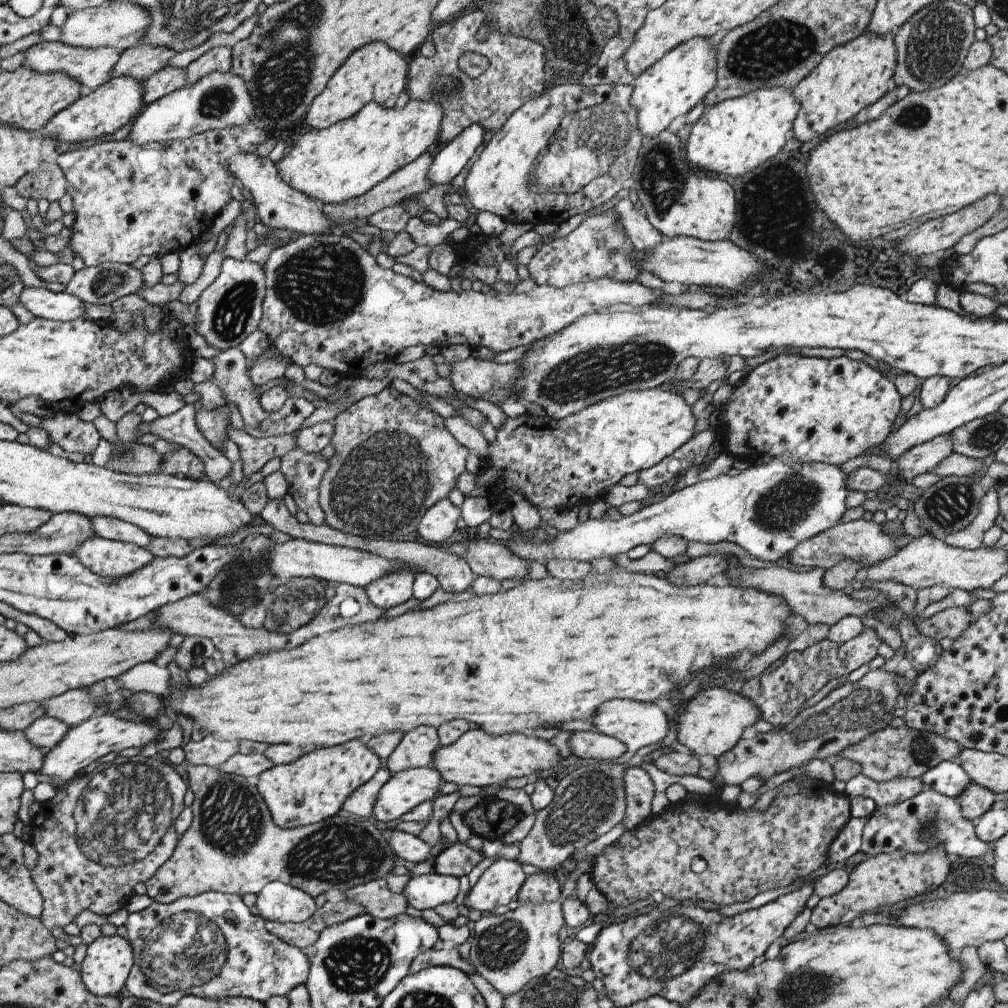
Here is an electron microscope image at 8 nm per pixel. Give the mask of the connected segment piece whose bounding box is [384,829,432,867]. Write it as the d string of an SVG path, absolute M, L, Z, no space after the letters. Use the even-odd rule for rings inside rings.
M393 829L384 835L390 841L393 852L402 863L412 867L430 858L432 846L426 844L419 836L409 834L406 830L394 832Z

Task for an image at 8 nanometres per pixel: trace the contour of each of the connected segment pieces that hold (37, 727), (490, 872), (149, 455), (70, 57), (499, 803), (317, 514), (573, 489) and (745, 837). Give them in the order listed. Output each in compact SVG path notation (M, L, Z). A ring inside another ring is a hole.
M45 715L32 722L23 732L28 742L47 751L58 746L58 742L66 736L66 732L70 729L66 722Z
M498 859L472 886L464 900L466 908L496 913L506 909L526 881L522 864L516 860Z
M130 412L116 422L117 439L112 446L112 456L104 467L110 471L146 475L160 473L162 454L154 446L137 442L140 439L136 418L141 418L136 412Z
M39 42L29 49L25 50L22 66L32 68L38 74L68 74L70 78L78 80L78 84L83 87L90 88L94 91L98 86L102 86L111 80L112 66L118 62L121 52L113 47L98 48L74 48L74 46L66 46L64 42Z
M491 797L484 798L481 804L468 810L463 815L463 822L472 834L488 840L500 840L522 818L525 818L524 814L514 804Z
M294 448L280 457L280 472L288 482L288 493L294 498L298 510L308 516L312 525L324 525L326 514L320 507L320 484L330 460L320 453L308 454L300 448Z
M661 387L626 392L559 420L535 410L532 416L527 412L518 418L508 417L498 428L496 440L488 445L489 464L483 469L500 468L504 472L487 486L488 500L494 508L504 508L509 506L510 496L518 492L536 509L555 508L561 512L594 498L603 499L624 476L656 466L694 438L698 419L680 393Z
M810 776L786 779L777 789L774 800L764 812L752 807L742 810L738 805L726 805L725 808L720 804L702 806L700 800L695 804L685 800L684 803L669 805L660 816L650 817L633 830L634 836L638 836L639 846L616 848L610 845L596 857L590 869L593 886L616 907L626 908L658 891L668 902L673 898L683 903L708 901L718 906L748 902L767 890L784 888L796 880L810 879L827 865L830 844L851 818L851 800L844 793L837 793L826 783ZM694 858L706 860L706 869L700 874L691 870Z

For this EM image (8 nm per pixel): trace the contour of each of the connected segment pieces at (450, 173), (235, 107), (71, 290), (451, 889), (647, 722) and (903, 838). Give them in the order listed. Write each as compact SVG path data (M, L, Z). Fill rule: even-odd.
M472 124L450 143L440 146L428 168L430 184L437 186L452 183L476 154L478 146L486 142L485 136L486 130L482 126Z
M212 72L200 78L196 84L186 86L156 100L144 108L131 123L128 140L132 144L148 142L170 142L184 140L208 130L224 129L230 126L246 126L256 120L257 107L252 102L246 80L230 72Z
M106 262L75 272L66 292L87 305L111 305L118 298L138 292L142 286L141 270L123 263Z
M437 873L414 876L404 888L408 905L420 911L433 910L440 904L452 903L458 896L460 882L456 876Z
M610 700L596 708L592 724L598 732L620 740L634 756L637 750L645 746L660 744L667 736L670 720L664 710L654 703L632 702L632 700Z
M926 789L899 804L878 806L865 819L859 851L865 857L896 852L922 854L930 848L938 848L938 844L944 844L946 856L966 856L982 861L982 856L990 850L988 844L976 835L975 822L962 816L962 808L955 798L944 796L936 790Z

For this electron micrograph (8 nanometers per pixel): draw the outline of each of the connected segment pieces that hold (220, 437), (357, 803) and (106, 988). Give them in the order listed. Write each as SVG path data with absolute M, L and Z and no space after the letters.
M220 406L214 410L206 410L202 407L195 412L195 420L200 432L206 436L206 440L220 451L222 444L229 439L228 432L226 432L231 424L228 406Z
M386 766L381 767L371 780L360 786L358 790L354 790L346 802L342 804L342 812L352 814L359 818L372 818L374 814L374 804L378 798L378 792L382 786L390 780L392 774L387 770Z
M101 936L88 945L86 958L79 964L80 972L85 988L96 996L121 996L124 994L126 980L133 966L133 950L126 938L115 936Z

